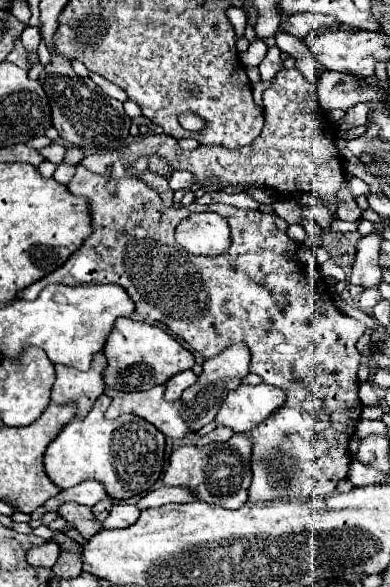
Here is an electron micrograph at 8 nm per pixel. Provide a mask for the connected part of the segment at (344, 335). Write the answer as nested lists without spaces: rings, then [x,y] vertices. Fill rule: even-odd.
[[[78,165],[76,167],[76,173],[74,177],[70,179],[70,183],[66,185],[70,193],[78,195],[78,197],[86,197],[88,199],[88,209],[90,209],[90,223],[92,223],[92,233],[90,237],[82,243],[82,247],[78,247],[72,257],[68,257],[68,261],[58,267],[56,271],[52,271],[50,275],[42,277],[40,281],[32,283],[30,287],[26,287],[20,297],[22,299],[36,299],[38,293],[50,285],[50,283],[64,283],[64,285],[98,285],[98,283],[116,283],[120,287],[124,287],[128,291],[128,295],[134,299],[136,303],[136,313],[146,321],[146,323],[164,323],[174,335],[182,337],[194,351],[198,351],[204,359],[208,357],[216,357],[222,349],[226,349],[228,345],[232,343],[238,343],[238,341],[244,341],[250,351],[252,351],[252,361],[250,361],[250,373],[256,373],[262,377],[262,381],[266,384],[276,385],[280,389],[286,391],[286,405],[282,409],[278,409],[272,417],[268,417],[262,425],[254,427],[250,431],[252,439],[254,439],[254,449],[252,449],[252,485],[248,489],[248,499],[250,501],[278,501],[278,499],[304,499],[304,497],[326,497],[326,495],[332,495],[338,481],[344,479],[348,475],[348,469],[350,469],[350,455],[348,455],[348,441],[350,437],[354,435],[354,429],[356,429],[356,423],[360,421],[360,413],[362,413],[362,403],[358,399],[358,365],[360,365],[360,353],[356,349],[356,343],[358,339],[364,335],[366,331],[366,325],[362,321],[356,321],[348,315],[344,315],[332,301],[330,293],[328,293],[328,287],[320,275],[320,265],[316,263],[314,259],[314,253],[308,245],[304,243],[296,243],[292,241],[288,235],[286,235],[286,227],[288,223],[284,219],[280,219],[278,215],[270,215],[270,213],[262,213],[262,211],[246,211],[246,209],[236,209],[236,207],[228,207],[228,205],[200,205],[200,203],[190,203],[186,207],[180,207],[180,209],[174,209],[174,207],[164,207],[162,201],[160,201],[160,195],[150,189],[142,179],[120,179],[120,181],[114,181],[114,179],[108,179],[108,177],[100,177],[100,175],[94,175],[90,173],[86,167]],[[198,211],[214,211],[222,217],[226,217],[228,225],[230,225],[230,235],[232,235],[232,245],[230,249],[226,251],[226,255],[218,255],[218,257],[194,257],[194,255],[188,255],[186,251],[180,249],[180,245],[176,243],[174,239],[174,229],[176,225],[186,219],[190,213],[198,213]]]

